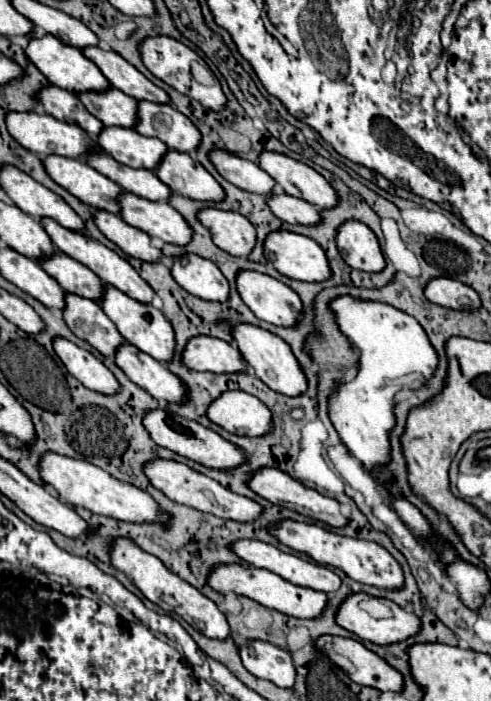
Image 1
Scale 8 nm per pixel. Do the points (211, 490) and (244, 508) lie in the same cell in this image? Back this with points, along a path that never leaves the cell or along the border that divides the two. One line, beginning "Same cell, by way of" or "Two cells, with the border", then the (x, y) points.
Same cell, by way of (228, 497)

